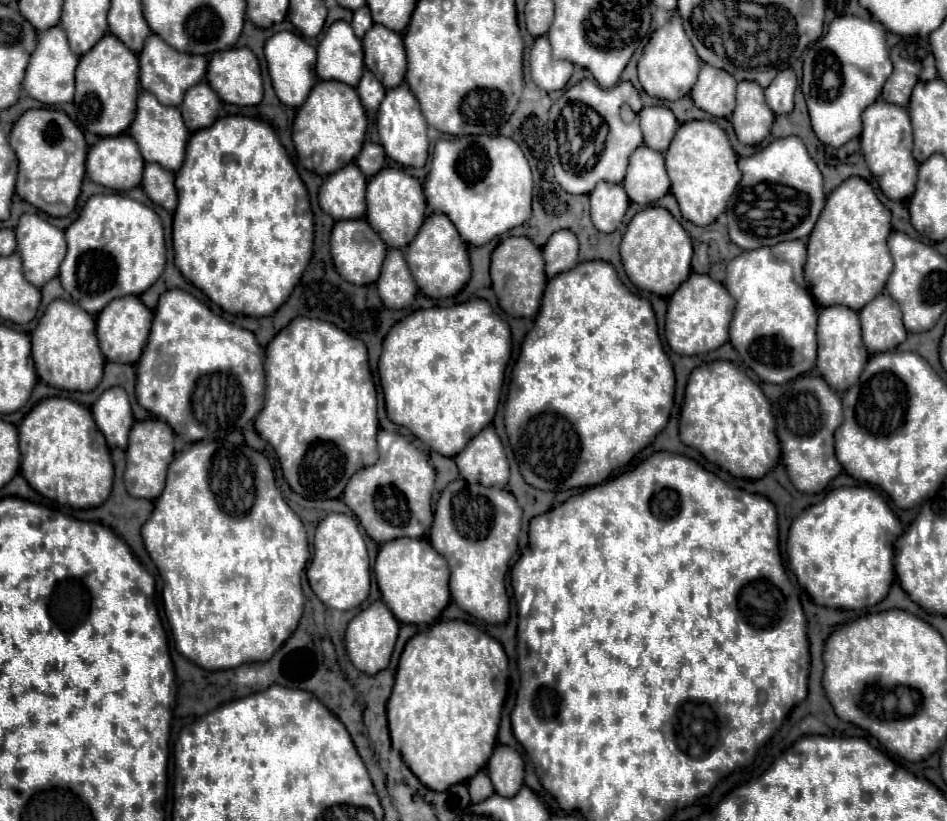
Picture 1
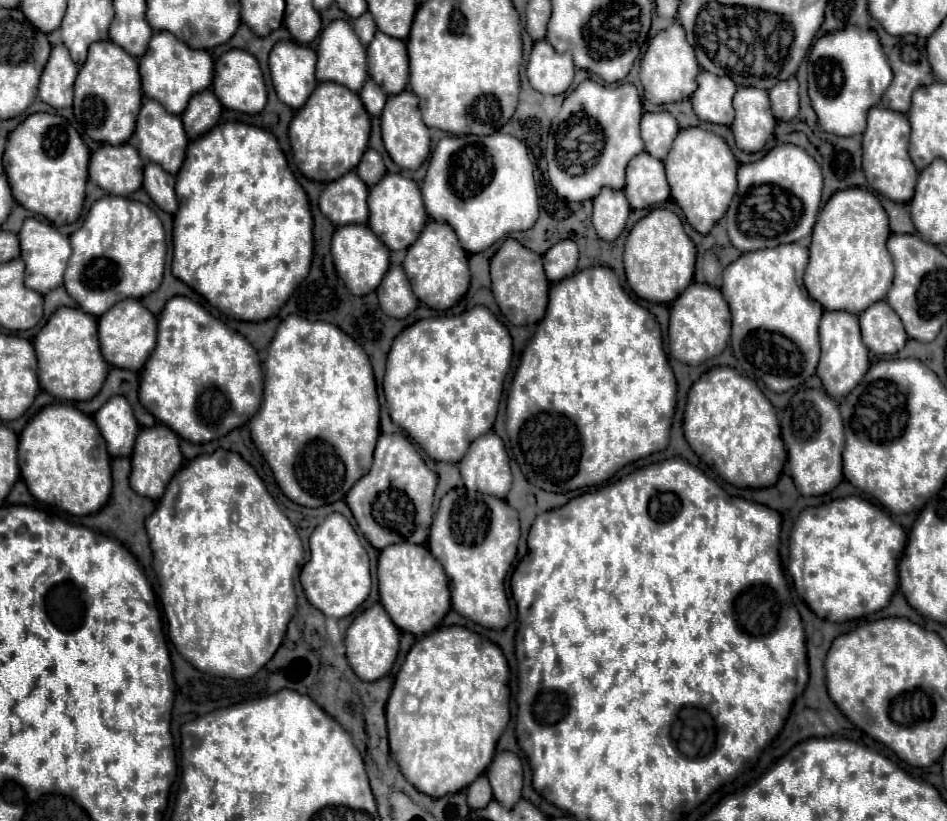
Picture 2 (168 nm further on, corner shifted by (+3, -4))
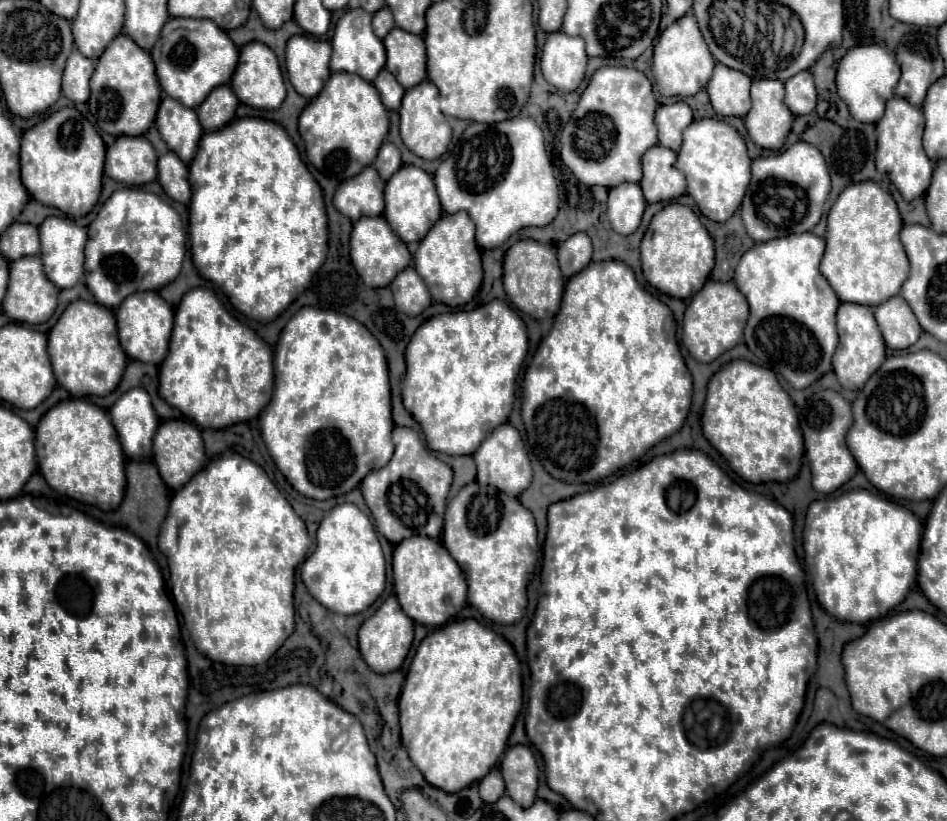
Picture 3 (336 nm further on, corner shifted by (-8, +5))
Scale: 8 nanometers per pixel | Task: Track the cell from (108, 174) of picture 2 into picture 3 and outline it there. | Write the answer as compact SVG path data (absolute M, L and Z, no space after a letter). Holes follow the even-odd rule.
M118 137L106 151L104 173L126 185L144 185L156 179L156 151L146 137Z

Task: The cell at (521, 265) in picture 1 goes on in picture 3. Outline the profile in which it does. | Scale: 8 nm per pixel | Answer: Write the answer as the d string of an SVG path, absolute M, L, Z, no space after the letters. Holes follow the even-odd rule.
M534 239L516 241L506 251L504 257L504 289L508 293L508 299L516 305L516 309L526 313L528 317L532 319L554 317L558 313L562 291L564 291L564 277L558 267L556 247Z

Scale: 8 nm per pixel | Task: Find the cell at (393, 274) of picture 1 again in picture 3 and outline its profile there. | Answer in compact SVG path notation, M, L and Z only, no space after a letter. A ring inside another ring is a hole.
M412 265L396 275L390 289L398 311L406 315L420 315L430 305L430 293L426 291L422 277L414 271Z

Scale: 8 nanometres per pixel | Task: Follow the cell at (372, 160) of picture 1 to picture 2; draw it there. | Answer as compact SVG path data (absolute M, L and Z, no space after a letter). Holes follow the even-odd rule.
M369 148L369 150L363 154L363 160L361 160L359 166L357 166L357 174L359 174L359 178L361 178L369 188L375 186L375 184L383 178L383 174L385 174L385 164L383 164L381 154Z

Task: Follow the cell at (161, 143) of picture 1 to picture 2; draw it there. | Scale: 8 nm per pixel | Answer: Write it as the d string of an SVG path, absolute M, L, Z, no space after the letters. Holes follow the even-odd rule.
M147 98L143 102L143 108L141 108L139 118L137 118L135 136L139 138L139 154L141 154L143 160L161 164L169 174L177 174L179 172L179 168L183 164L183 158L185 158L187 144L189 144L187 134L183 130L183 122L181 122L179 116L169 114L159 102Z

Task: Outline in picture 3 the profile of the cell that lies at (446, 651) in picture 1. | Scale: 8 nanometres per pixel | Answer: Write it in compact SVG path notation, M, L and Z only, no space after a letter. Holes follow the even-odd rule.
M476 619L450 621L424 637L408 669L400 695L402 745L408 749L412 763L422 771L430 785L454 793L480 781L482 775L500 761L520 707L520 663L512 645Z

